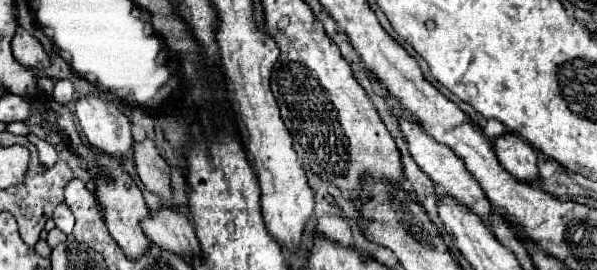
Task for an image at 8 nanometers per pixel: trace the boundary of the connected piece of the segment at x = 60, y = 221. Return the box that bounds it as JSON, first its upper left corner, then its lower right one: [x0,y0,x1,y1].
[53,202,75,232]

